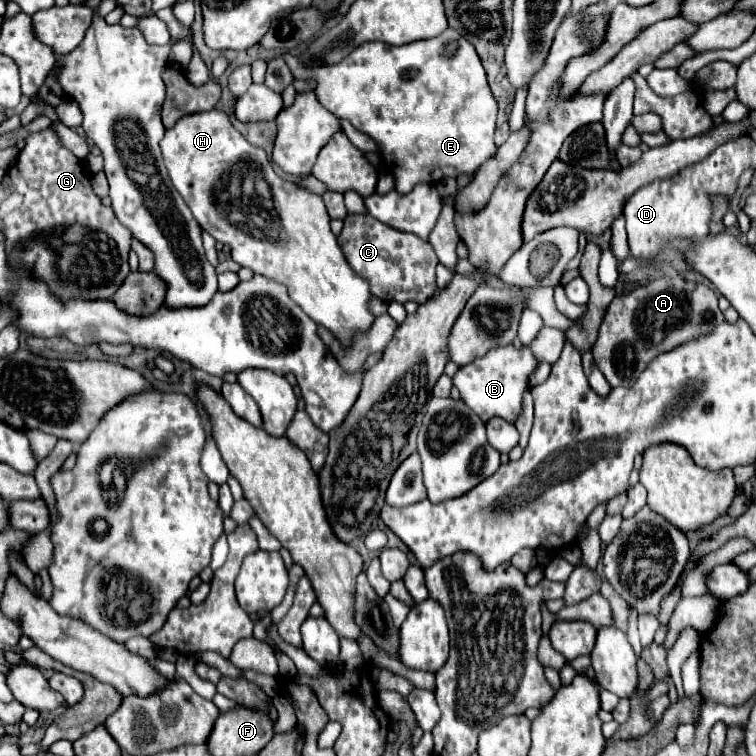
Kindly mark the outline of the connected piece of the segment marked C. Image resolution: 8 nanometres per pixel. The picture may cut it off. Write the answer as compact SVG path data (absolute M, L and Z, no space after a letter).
M348 213L338 235L338 245L348 265L370 283L372 295L376 295L384 303L424 303L436 293L434 269L438 265L438 257L428 241L422 241L412 233L392 229L366 213Z

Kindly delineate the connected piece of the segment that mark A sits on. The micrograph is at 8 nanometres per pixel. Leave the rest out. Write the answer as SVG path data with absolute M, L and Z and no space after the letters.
M658 277L628 297L614 297L592 347L594 363L612 387L632 387L652 359L710 333L722 321L718 297L710 287L680 277Z

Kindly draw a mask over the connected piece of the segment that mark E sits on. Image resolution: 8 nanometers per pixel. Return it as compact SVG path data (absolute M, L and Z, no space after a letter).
M446 29L444 33L440 33L434 39L422 39L422 41L414 41L414 43L400 45L400 47L382 45L380 41L372 41L372 43L366 43L366 45L360 45L358 49L354 49L354 53L350 53L350 57L346 57L346 61L342 61L338 65L330 65L330 67L305 67L299 63L295 56L284 49L283 52L279 52L273 58L265 59L265 61L268 63L270 60L280 56L283 57L295 78L314 78L318 81L318 87L316 87L314 93L318 97L318 103L326 111L330 111L336 117L348 119L358 131L370 135L378 143L380 155L382 155L386 167L392 171L392 175L396 179L396 191L400 191L400 193L410 193L410 189L414 189L414 185L418 185L418 183L436 183L436 181L440 181L444 177L458 177L462 173L474 173L496 151L494 127L496 127L498 103L496 103L496 99L494 99L494 95L490 91L490 85L486 81L486 71L484 71L484 67L480 63L480 57L478 57L474 45L468 43L460 33L454 33L454 29Z

